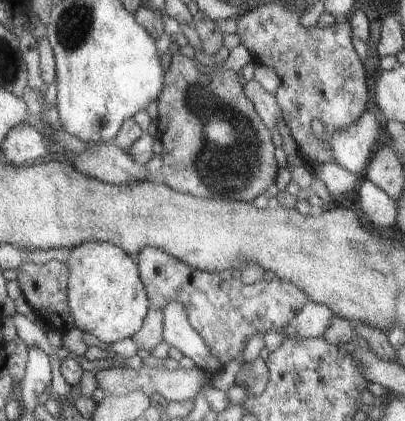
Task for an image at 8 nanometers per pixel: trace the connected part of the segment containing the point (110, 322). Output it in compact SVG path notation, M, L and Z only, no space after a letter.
M84 242L70 248L65 261L68 275L66 282L66 303L69 319L74 328L91 333L104 343L114 343L129 338L138 331L147 314L147 295L138 277L136 257L106 242Z

